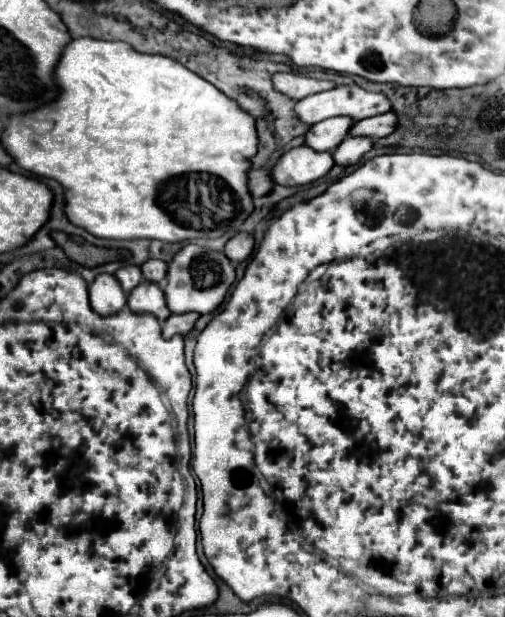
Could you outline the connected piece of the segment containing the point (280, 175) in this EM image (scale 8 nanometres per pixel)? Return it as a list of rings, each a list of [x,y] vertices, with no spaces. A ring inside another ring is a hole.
[[[298,146],[278,158],[270,170],[270,178],[280,186],[304,186],[326,176],[332,166],[330,152],[314,152],[308,146]]]

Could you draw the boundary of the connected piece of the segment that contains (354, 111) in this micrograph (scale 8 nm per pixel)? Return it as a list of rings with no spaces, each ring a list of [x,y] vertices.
[[[356,84],[336,86],[332,90],[306,96],[294,106],[296,116],[308,126],[332,116],[348,116],[358,122],[370,116],[386,114],[388,110],[390,102],[384,94],[366,92]]]

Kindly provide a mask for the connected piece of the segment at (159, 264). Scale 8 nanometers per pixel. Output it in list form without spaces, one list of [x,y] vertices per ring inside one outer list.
[[[146,260],[142,266],[142,274],[146,280],[150,282],[156,282],[156,284],[164,284],[164,278],[166,278],[166,270],[168,270],[168,264],[164,260]]]

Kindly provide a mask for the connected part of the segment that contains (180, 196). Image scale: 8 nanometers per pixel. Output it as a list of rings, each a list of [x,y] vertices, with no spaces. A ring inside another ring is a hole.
[[[72,38],[62,50],[58,66],[54,68],[54,80],[58,82],[58,100],[50,102],[50,106],[40,106],[30,114],[16,114],[14,118],[8,118],[6,130],[2,132],[2,146],[10,150],[10,156],[22,170],[32,172],[34,176],[54,178],[58,184],[62,184],[64,212],[74,226],[80,226],[98,238],[110,240],[150,238],[164,242],[182,242],[194,238],[218,238],[226,232],[236,232],[240,224],[252,214],[254,204],[246,186],[246,172],[250,170],[250,158],[258,150],[256,124],[248,112],[244,112],[228,96],[218,92],[218,88],[214,88],[210,82],[168,56],[142,54],[126,42],[106,42],[96,38]]]

